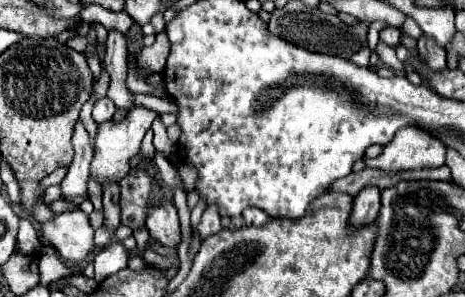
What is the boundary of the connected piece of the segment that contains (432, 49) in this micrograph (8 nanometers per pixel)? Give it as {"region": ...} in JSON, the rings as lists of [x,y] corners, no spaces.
{"region":[[[427,37],[427,65],[437,71],[445,69],[445,49],[433,37]]]}

